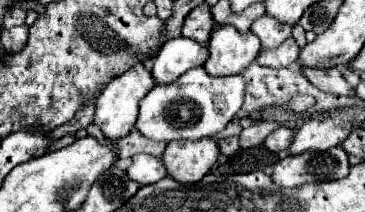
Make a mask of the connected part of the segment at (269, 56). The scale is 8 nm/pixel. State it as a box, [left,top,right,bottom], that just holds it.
[255,37,299,67]

